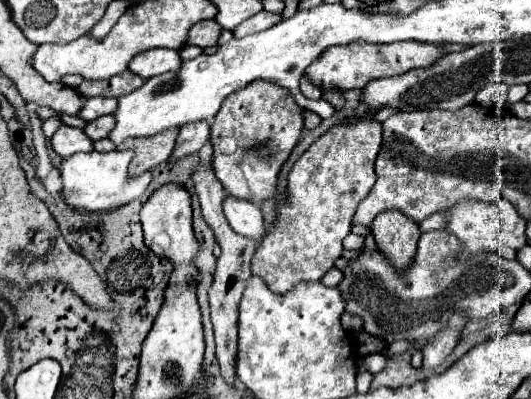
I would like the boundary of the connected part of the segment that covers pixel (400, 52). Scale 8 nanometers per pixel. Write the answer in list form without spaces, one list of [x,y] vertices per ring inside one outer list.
[[[350,43],[350,47],[330,47],[326,49],[310,67],[306,67],[304,77],[322,89],[364,89],[372,79],[392,77],[414,67],[426,67],[442,55],[440,47],[424,43],[390,43],[390,45],[370,45],[370,43]]]

